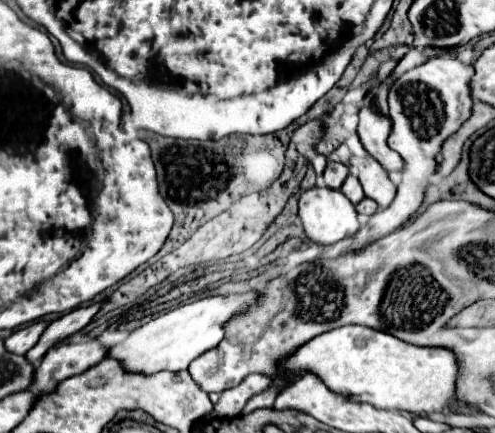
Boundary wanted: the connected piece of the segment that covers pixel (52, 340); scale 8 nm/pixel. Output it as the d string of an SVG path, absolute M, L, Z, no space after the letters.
M94 303L94 305L90 305L90 307L74 309L74 311L66 313L66 315L62 315L60 319L52 321L52 323L46 327L46 333L42 333L42 337L38 339L38 343L36 343L30 351L26 351L26 359L30 359L30 363L38 365L40 359L44 357L44 353L46 353L50 347L54 347L56 343L60 343L60 341L66 339L68 335L80 331L82 327L86 327L86 325L92 321L92 317L98 313L98 309L100 309L100 305Z

